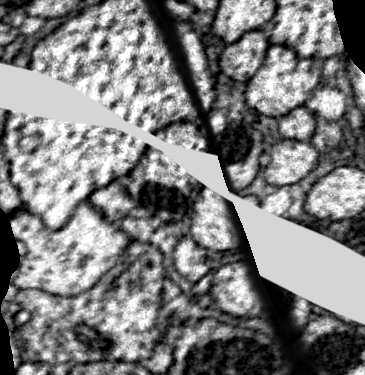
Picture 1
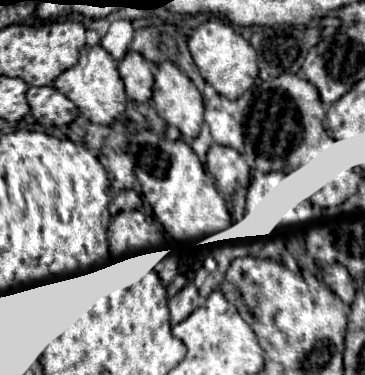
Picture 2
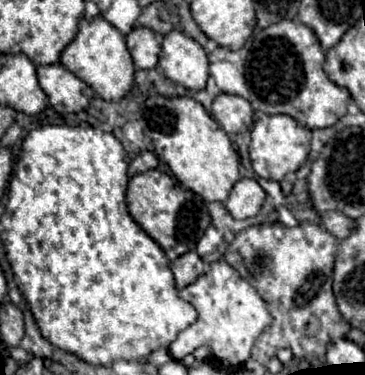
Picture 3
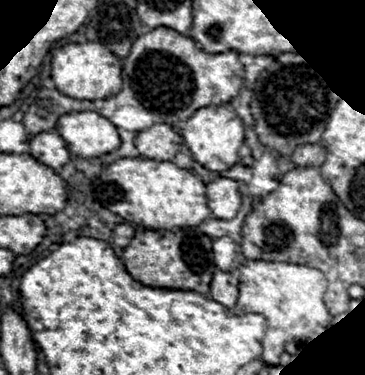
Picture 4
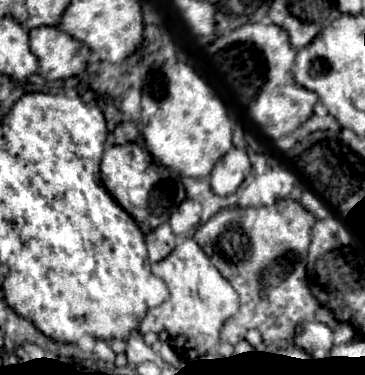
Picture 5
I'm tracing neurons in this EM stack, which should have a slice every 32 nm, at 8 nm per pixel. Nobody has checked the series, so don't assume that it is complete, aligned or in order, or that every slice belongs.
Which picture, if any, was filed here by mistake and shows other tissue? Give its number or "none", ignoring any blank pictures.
none

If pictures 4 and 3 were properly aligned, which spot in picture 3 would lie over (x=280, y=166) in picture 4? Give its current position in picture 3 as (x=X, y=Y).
(x=309, y=212)

